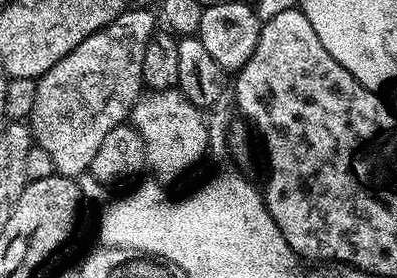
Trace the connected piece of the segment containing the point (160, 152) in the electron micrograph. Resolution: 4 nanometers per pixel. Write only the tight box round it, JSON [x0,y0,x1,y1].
[132,90,210,185]

